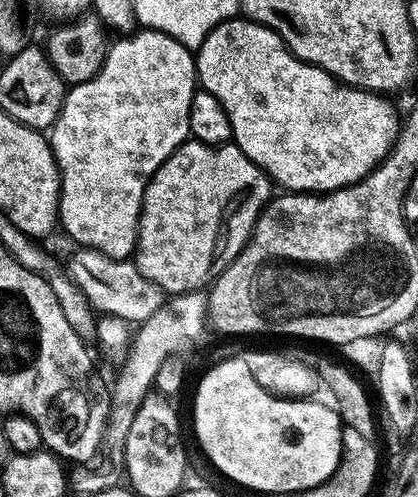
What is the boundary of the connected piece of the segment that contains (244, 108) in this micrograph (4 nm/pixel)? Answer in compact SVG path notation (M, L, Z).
M242 16L230 18L227 22L220 23L216 29L208 32L202 46L196 51L196 78L201 89L216 96L216 100L220 100L220 104L224 104L224 112L228 112L228 120L232 124L234 133L233 145L238 146L240 152L244 152L244 156L248 156L248 160L252 160L252 164L259 166L270 178L271 183L278 185L279 182L282 185L281 189L286 192L329 192L359 182L361 178L367 178L378 166L381 166L382 161L398 141L400 114L398 118L393 104L386 99L389 97L372 90L362 90L359 86L348 86L346 83L338 81L324 68L297 58L286 48L286 41L275 30L269 30L267 26L262 26L260 23L247 20Z

